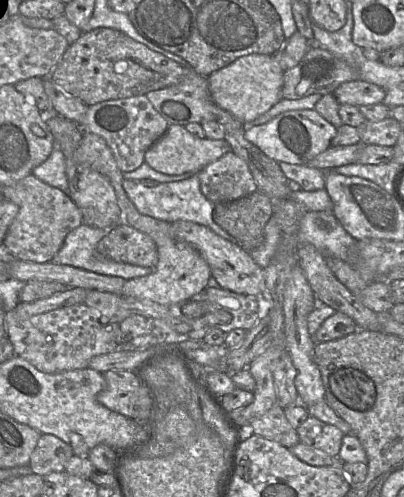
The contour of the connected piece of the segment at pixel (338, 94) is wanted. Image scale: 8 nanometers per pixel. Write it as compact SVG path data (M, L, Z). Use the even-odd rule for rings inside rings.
M360 79L344 82L333 92L334 97L340 104L357 107L382 104L385 94L385 90L380 86Z

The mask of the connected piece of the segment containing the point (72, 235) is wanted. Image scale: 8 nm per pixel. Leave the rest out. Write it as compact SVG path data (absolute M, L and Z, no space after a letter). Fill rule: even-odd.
M82 223L66 236L62 248L51 262L118 276L125 280L149 275L154 271L155 267L115 262L102 256L97 250L97 244L107 230Z

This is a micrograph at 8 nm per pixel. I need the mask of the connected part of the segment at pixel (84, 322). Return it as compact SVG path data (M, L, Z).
M84 303L33 316L13 309L6 312L5 327L14 354L44 373L84 369L93 357L120 348L119 324Z

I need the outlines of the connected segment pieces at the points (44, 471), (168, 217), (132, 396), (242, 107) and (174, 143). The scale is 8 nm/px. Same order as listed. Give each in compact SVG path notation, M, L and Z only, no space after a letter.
M42 434L31 454L29 467L33 473L46 476L53 472L63 472L70 458L72 448L51 434Z
M197 174L185 180L162 183L155 181L144 183L139 180L124 178L123 188L138 211L144 215L169 223L177 220L195 222L207 226L222 238L239 245L239 241L236 238L214 222L213 208L215 203L208 200L201 192L200 181Z
M109 370L103 377L105 388L97 395L100 404L133 420L149 417L148 393L130 371Z
M250 54L207 77L214 102L243 123L249 123L267 112L282 98L284 71L274 55Z
M170 125L166 133L145 153L145 162L158 172L168 175L180 175L199 172L211 162L232 151L225 139L199 138L182 125Z

